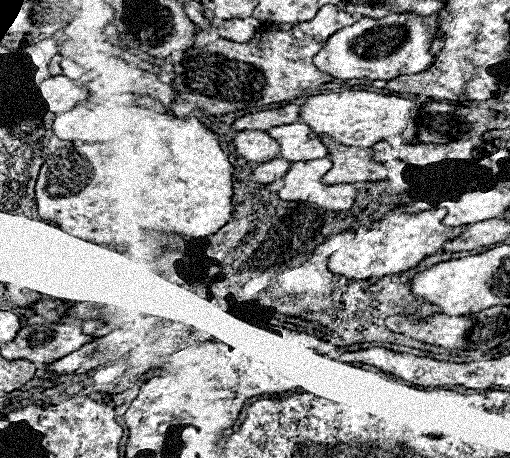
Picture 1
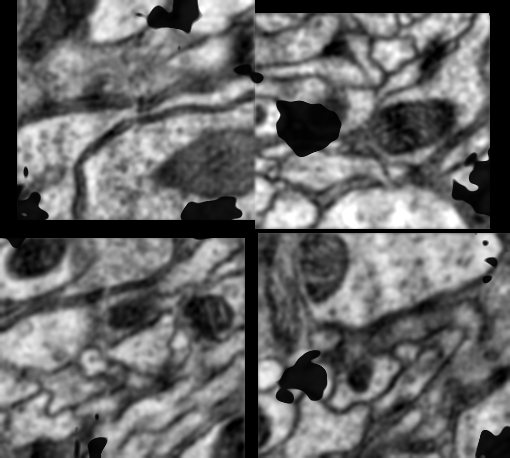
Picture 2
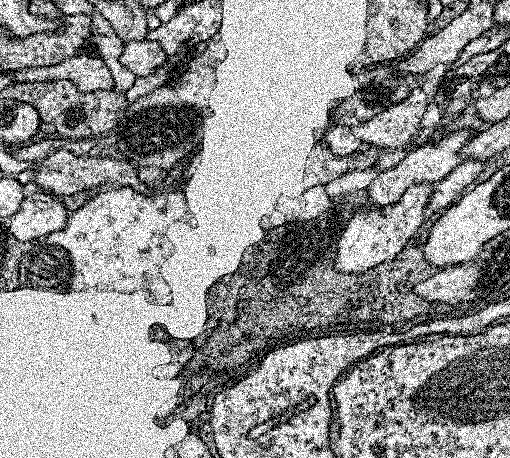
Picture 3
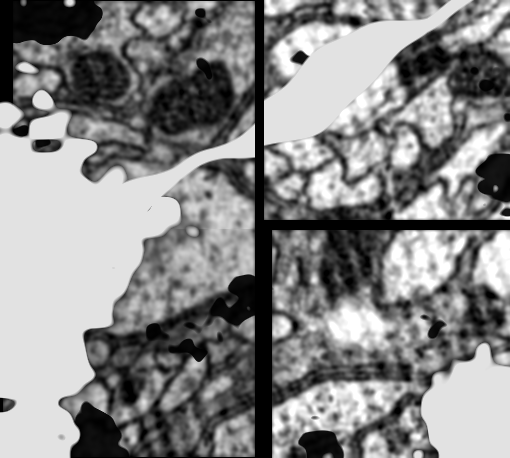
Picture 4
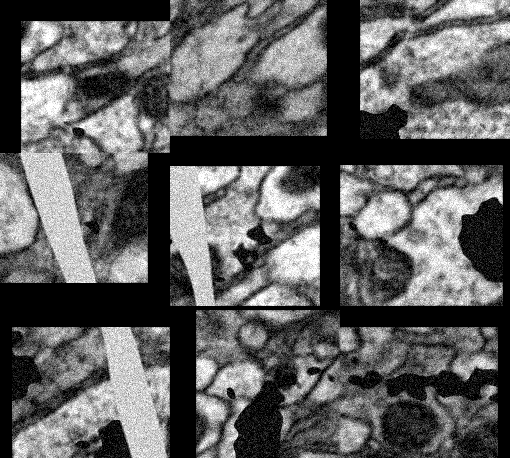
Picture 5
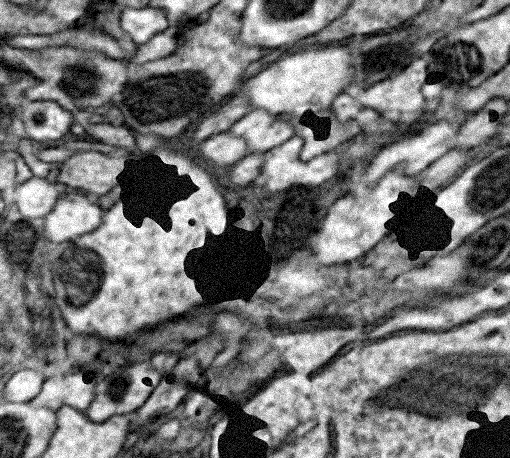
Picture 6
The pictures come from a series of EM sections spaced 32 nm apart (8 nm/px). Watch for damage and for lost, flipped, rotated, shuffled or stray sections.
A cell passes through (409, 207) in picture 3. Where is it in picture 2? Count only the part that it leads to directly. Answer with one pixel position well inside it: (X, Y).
(128, 5)

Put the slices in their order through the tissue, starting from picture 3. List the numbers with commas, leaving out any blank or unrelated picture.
3, 2, 6, 1, 5, 4

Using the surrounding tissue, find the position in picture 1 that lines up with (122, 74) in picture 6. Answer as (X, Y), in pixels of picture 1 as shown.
(190, 36)

